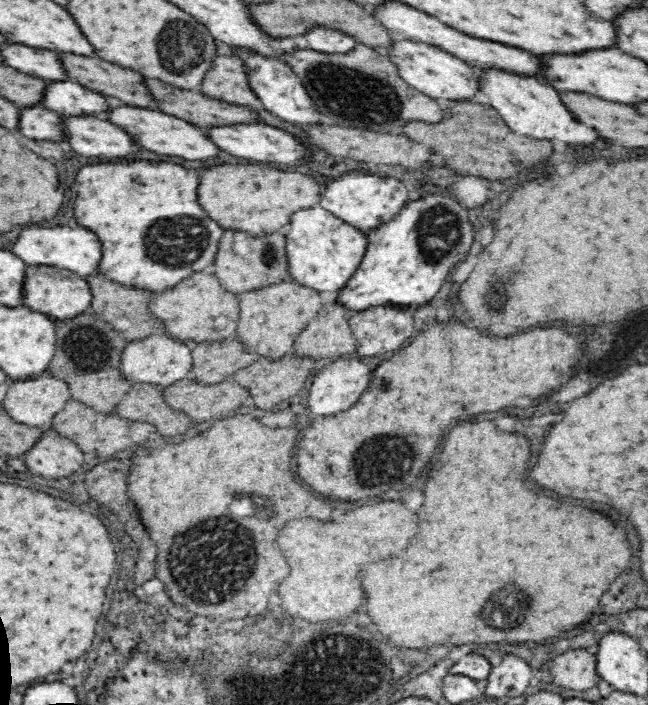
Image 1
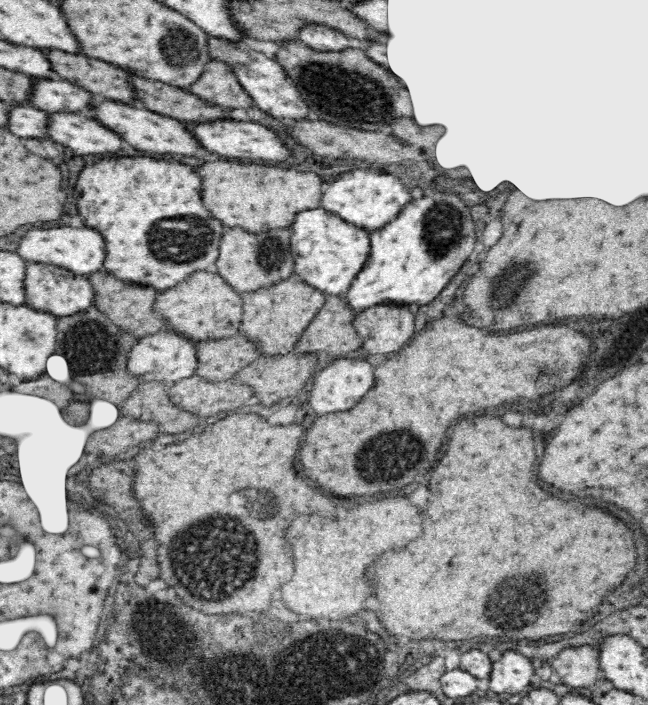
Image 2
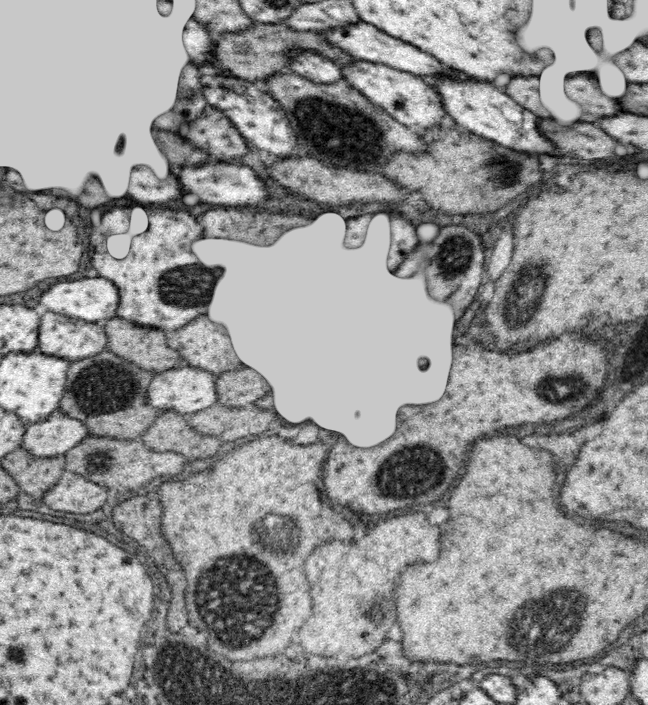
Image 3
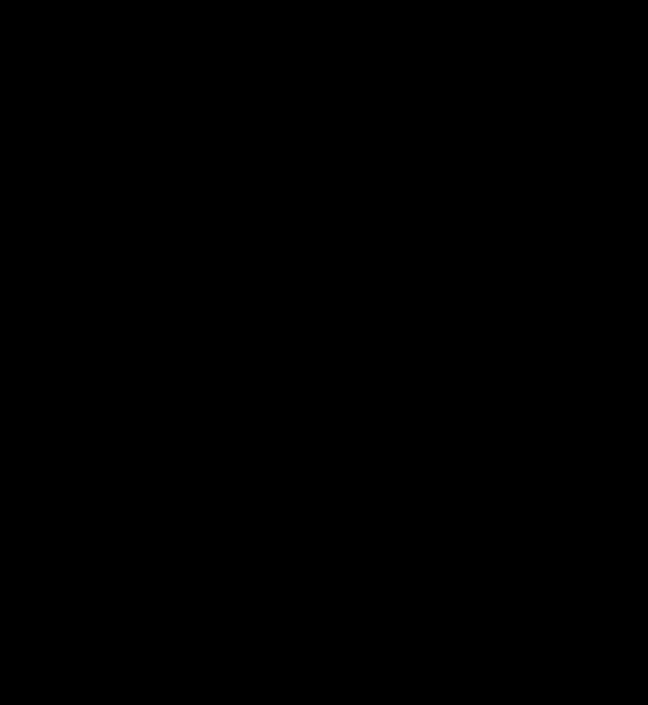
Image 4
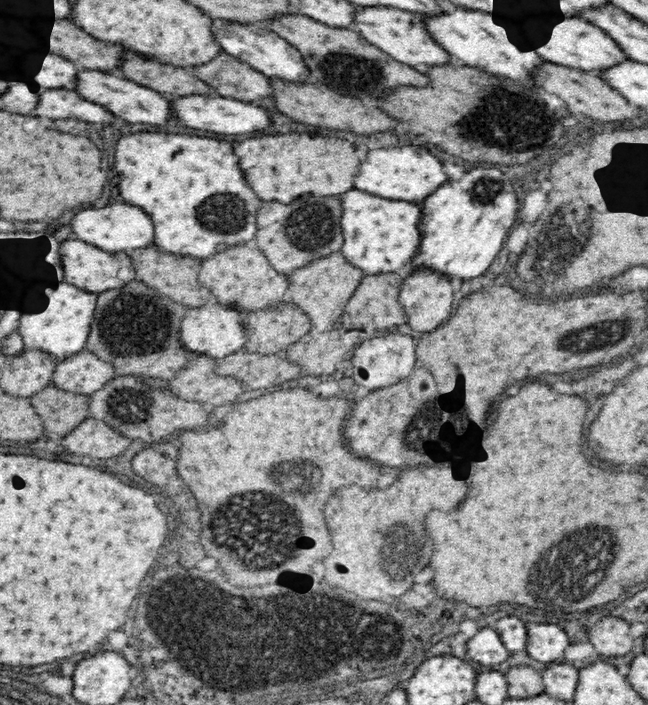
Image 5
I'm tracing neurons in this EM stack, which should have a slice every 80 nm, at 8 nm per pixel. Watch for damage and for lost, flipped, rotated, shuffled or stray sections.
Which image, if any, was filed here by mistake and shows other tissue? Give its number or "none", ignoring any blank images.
none

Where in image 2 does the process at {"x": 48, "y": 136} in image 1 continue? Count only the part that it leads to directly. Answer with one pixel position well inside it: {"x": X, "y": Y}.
{"x": 27, "y": 121}

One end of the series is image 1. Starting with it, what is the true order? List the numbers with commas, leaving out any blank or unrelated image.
1, 2, 3, 5

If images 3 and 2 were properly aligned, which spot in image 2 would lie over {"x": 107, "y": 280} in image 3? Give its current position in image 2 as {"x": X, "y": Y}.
{"x": 96, "y": 228}

